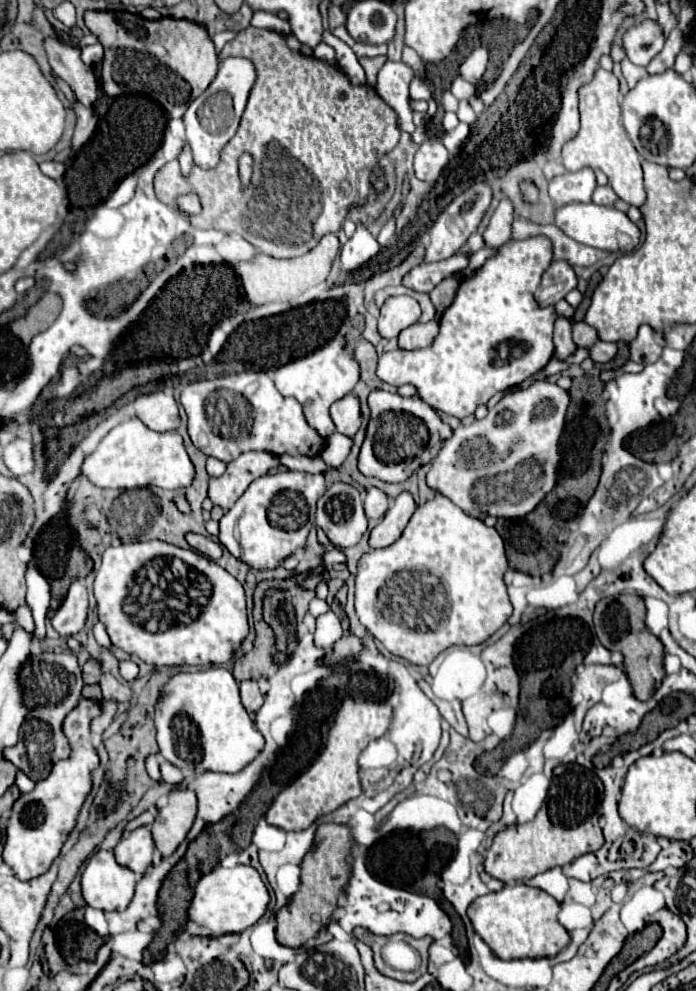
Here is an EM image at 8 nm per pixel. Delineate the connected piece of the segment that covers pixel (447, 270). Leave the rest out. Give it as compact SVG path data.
M455 254L443 262L435 264L419 264L405 278L403 284L417 292L431 292L443 278L449 278L469 266L471 254Z

